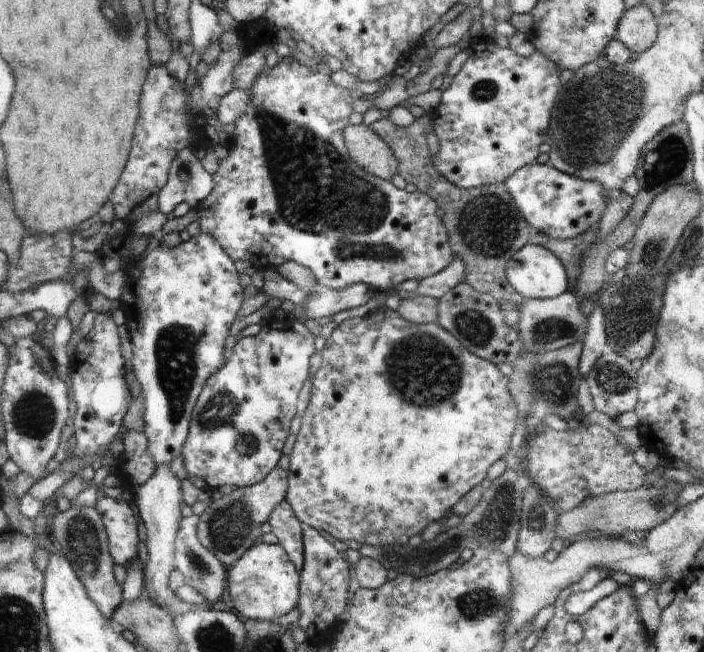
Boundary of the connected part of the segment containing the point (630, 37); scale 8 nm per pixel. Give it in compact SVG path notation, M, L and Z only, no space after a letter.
M644 3L626 10L626 14L620 19L616 40L620 40L630 52L647 51L659 38L659 28L656 28L656 20L646 8Z

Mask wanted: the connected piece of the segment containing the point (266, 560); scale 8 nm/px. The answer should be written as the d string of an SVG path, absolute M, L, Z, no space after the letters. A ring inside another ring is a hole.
M256 542L234 567L229 568L227 580L232 606L249 622L276 621L288 614L298 604L298 596L302 596L298 594L298 582L302 582L302 574L298 571L282 546Z

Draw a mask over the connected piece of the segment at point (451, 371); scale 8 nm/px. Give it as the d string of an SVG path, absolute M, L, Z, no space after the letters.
M387 306L380 307L378 310L373 310L368 312L361 317L354 317L344 322L338 323L337 328L332 331L330 337L326 339L324 349L320 352L322 355L322 363L320 369L314 374L314 379L312 380L312 387L309 394L309 403L305 414L301 416L301 426L298 434L296 435L296 442L290 452L290 467L287 470L288 474L288 486L287 486L287 496L286 499L290 502L292 508L295 511L295 515L299 517L302 524L307 524L318 531L326 531L331 536L338 540L356 540L360 544L372 544L372 546L406 546L407 544L412 544L412 540L416 540L416 536L421 536L422 532L428 532L428 528L432 528L432 524L436 524L436 521L441 523L448 520L450 516L453 515L452 508L456 506L456 502L466 494L470 492L474 486L480 484L486 486L489 482L488 472L492 472L492 468L496 468L496 464L500 464L500 460L506 460L513 454L512 450L512 440L516 440L516 424L518 422L518 409L516 408L515 399L512 396L510 389L510 382L508 372L504 372L504 368L500 368L500 364L492 364L492 361L482 360L475 353L468 352L458 341L458 338L452 336L447 329L444 329L441 325L437 323L428 324L414 324L410 322L397 311L389 309Z

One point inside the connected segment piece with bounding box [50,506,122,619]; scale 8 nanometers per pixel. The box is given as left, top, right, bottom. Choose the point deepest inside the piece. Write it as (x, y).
(80, 530)

